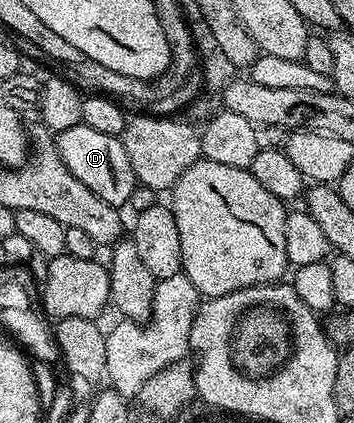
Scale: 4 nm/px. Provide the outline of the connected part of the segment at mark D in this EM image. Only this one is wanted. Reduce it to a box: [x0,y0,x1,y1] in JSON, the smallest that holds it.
[55,123,138,205]

